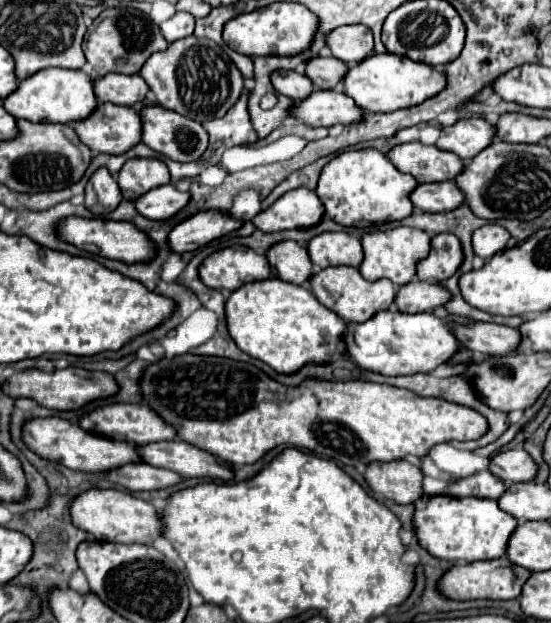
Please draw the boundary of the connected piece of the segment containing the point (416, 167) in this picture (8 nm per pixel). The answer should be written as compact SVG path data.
M422 142L398 144L386 156L400 172L412 174L418 182L454 180L464 168L464 162L456 154L424 146Z

